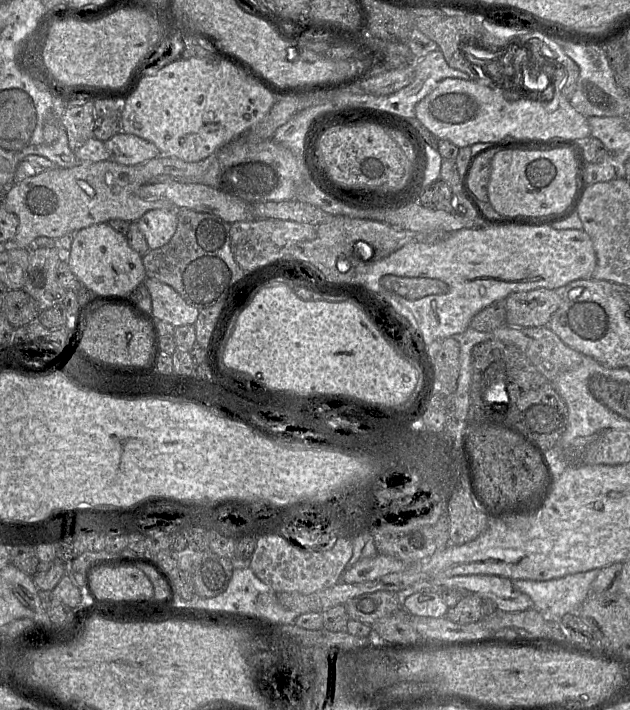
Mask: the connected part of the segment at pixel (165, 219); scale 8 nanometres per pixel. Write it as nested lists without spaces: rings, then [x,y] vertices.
[[[176,208],[175,211],[151,209],[144,213],[137,223],[149,250],[160,248],[169,242],[176,231]]]

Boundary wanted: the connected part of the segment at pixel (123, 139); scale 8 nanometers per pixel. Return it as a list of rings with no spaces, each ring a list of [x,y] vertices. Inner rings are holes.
[[[119,132],[104,142],[109,159],[121,165],[137,165],[159,156],[159,149],[150,141],[133,134]]]

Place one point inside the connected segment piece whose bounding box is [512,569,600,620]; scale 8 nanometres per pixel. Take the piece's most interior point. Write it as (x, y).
(556, 597)

